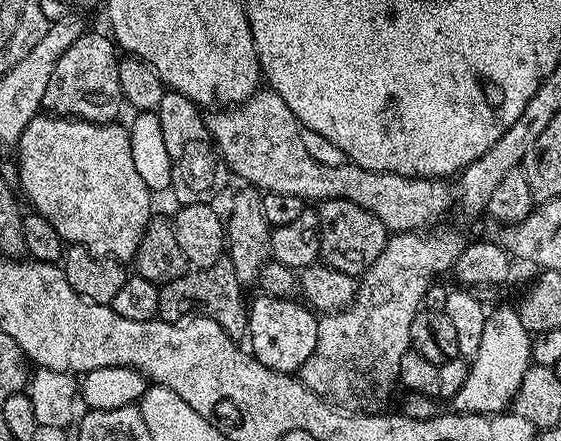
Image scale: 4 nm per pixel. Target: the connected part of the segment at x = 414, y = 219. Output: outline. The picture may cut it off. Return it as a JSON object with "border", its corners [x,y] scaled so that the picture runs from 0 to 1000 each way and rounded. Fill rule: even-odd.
{"border":[[[480,197],[462,200],[430,238],[396,243],[376,256],[381,259],[367,265],[367,286],[405,385],[415,399],[419,392],[431,415],[467,438],[506,433],[506,442],[528,442],[545,460],[620,451],[635,460],[635,469],[663,478],[697,531],[734,528],[779,512],[802,465],[806,474],[806,429],[795,422],[800,417],[793,408],[672,392],[629,370],[606,379],[578,379],[578,370],[563,370],[542,336],[540,290],[528,261],[513,252],[513,234]]]}

